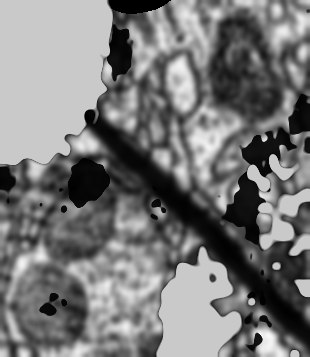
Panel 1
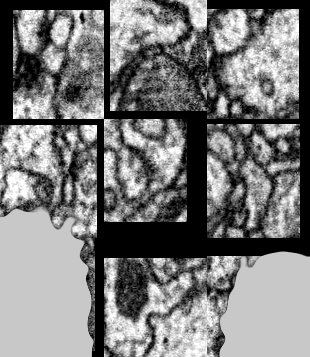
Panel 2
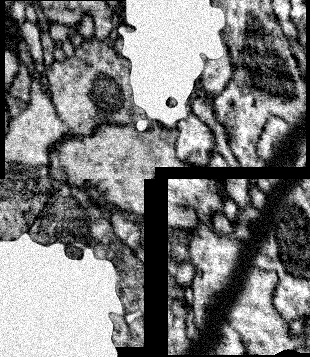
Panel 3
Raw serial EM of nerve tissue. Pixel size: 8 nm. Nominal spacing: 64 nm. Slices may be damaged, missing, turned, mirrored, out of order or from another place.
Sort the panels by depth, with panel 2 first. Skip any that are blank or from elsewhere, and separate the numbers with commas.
2, 3, 1

